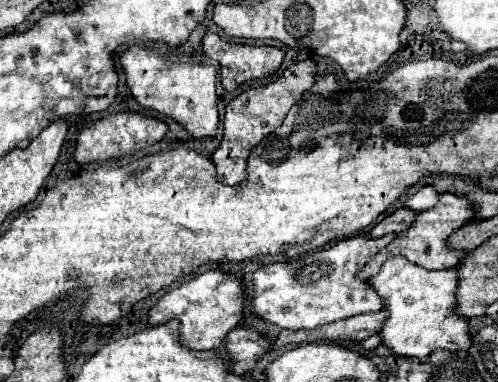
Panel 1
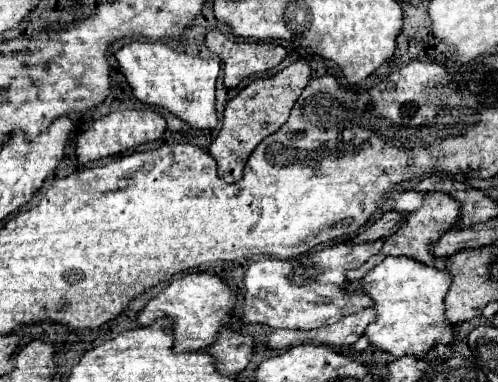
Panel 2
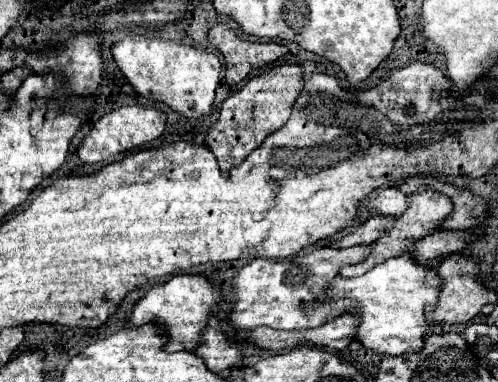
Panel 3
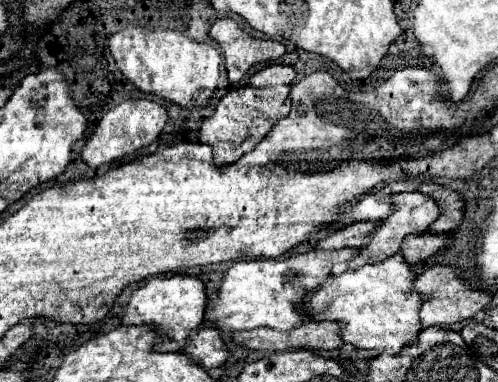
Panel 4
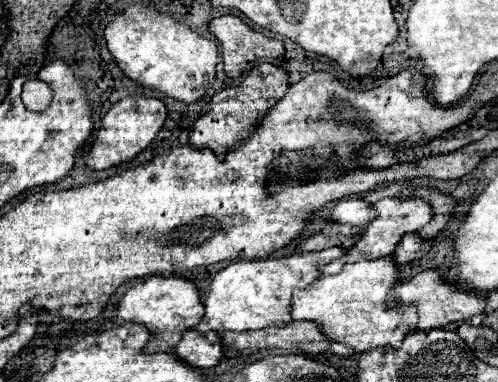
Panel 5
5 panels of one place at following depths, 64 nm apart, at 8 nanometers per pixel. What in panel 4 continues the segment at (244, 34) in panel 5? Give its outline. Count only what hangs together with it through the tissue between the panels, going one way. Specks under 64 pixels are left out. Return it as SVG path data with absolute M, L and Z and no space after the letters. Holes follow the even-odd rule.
M220 18L212 24L210 36L220 44L226 72L232 84L238 84L256 62L278 60L286 48L276 40L250 36L232 18Z

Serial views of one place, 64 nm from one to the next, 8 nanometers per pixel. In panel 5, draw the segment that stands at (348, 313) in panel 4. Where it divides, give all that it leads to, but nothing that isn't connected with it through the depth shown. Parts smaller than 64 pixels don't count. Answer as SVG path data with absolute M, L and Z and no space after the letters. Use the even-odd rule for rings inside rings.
M392 256L386 258L378 258L378 260L360 260L354 264L344 264L342 272L334 274L334 276L320 276L316 278L310 286L306 288L296 288L292 294L292 304L290 304L290 314L294 320L312 320L316 324L320 324L320 332L334 340L340 342L344 346L350 346L354 350L368 350L368 348L376 348L376 346L400 346L404 336L408 332L412 332L412 324L416 324L416 314L412 312L412 308L392 308L386 310L384 302L386 296L392 288L392 284L398 282L398 270L394 264Z

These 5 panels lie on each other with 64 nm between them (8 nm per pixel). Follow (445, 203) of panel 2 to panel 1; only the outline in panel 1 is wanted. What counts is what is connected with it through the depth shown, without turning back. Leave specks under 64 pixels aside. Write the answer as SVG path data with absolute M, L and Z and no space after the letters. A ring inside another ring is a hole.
M440 194L440 200L434 208L424 210L420 214L416 214L416 220L412 222L412 226L398 234L388 246L384 246L356 276L360 280L368 280L368 276L374 276L380 270L380 264L384 264L384 260L388 260L390 256L404 256L414 264L420 264L428 270L444 270L444 268L454 268L460 262L460 252L450 250L444 246L446 238L460 226L464 226L466 222L470 222L474 218L474 210L470 206L470 202L466 202L466 198L454 196L454 194Z

